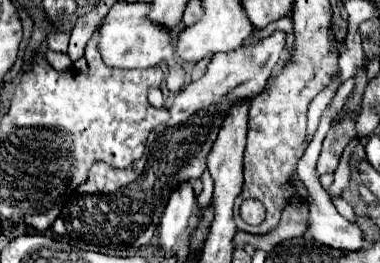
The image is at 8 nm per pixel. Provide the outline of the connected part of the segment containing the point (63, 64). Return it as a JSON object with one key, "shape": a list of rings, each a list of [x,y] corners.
{"shape":[[[48,51],[46,57],[48,57],[50,65],[56,67],[56,71],[68,71],[68,69],[74,67],[72,61],[70,61],[70,57],[66,53],[52,53],[52,51]]]}

